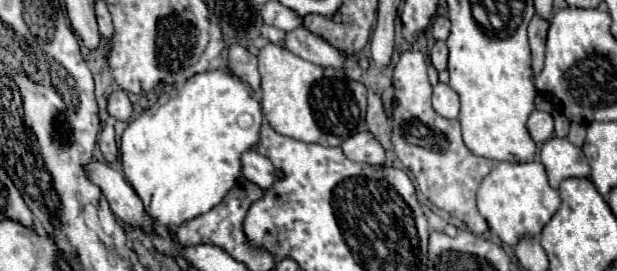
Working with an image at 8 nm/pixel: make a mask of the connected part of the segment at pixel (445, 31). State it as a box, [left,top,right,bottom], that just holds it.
[433,16,449,40]

